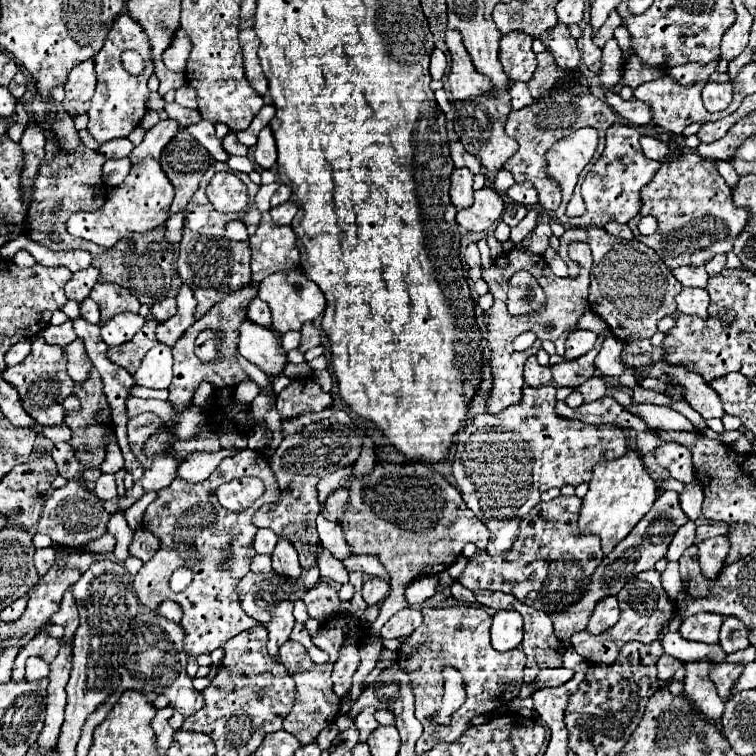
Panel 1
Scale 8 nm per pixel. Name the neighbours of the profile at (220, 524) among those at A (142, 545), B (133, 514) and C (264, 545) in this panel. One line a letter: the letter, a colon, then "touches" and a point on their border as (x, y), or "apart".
A: touches (157, 539)
B: touches (145, 509)
C: touches (253, 542)

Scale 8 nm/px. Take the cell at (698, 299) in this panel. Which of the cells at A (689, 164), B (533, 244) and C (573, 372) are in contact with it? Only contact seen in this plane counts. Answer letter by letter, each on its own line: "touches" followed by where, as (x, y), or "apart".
A: apart
B: apart
C: apart

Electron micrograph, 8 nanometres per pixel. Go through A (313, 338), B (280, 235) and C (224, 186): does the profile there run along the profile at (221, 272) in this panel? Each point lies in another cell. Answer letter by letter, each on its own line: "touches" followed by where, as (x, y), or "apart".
A: apart
B: touches (250, 260)
C: touches (213, 204)

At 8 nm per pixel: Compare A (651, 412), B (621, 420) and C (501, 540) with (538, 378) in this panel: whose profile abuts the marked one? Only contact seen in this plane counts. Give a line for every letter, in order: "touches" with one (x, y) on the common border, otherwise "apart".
A: apart
B: apart
C: touches (538, 385)

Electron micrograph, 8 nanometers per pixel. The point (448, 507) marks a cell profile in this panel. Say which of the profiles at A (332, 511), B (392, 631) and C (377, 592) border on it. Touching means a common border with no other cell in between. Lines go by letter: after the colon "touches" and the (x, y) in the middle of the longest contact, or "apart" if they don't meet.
A: touches (348, 502)
B: touches (390, 617)
C: touches (388, 594)

